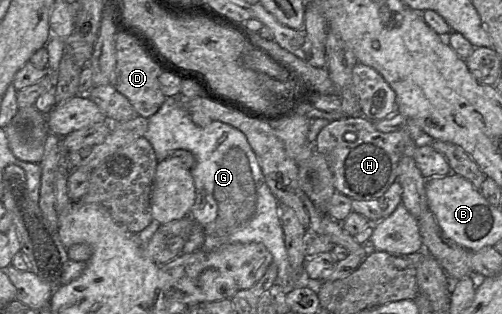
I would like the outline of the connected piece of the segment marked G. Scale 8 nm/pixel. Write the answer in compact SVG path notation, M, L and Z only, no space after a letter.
M168 97L159 110L148 118L148 129L144 137L151 143L159 161L169 157L177 149L188 150L194 155L196 162L190 171L194 179L196 199L189 216L204 232L202 250L212 252L234 243L261 243L272 254L273 264L277 267L275 284L282 286L286 294L295 288L310 288L317 292L317 284L320 283L312 280L306 271L299 275L292 271L280 219L280 204L267 185L259 160L242 131L220 121L199 127L182 105L180 97Z

